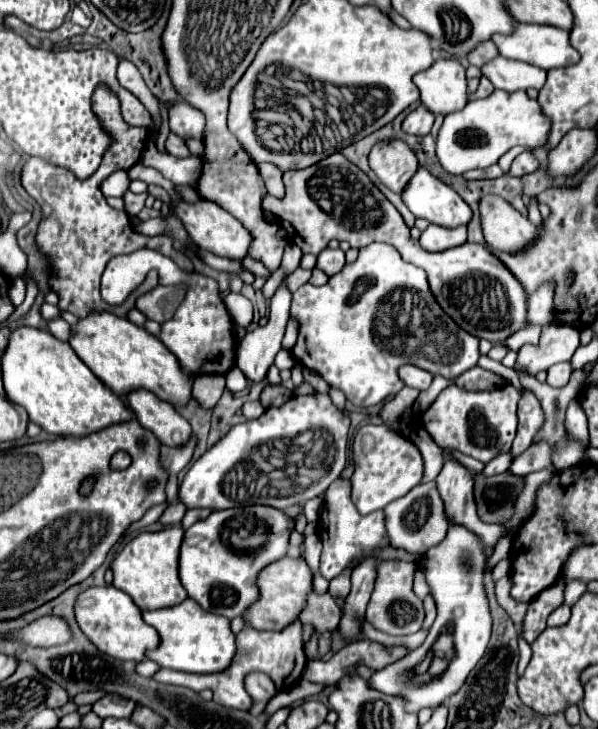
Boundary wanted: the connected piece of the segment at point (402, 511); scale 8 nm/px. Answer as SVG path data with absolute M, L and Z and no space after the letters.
M421 483L413 487L405 497L395 499L385 509L387 539L393 549L405 549L407 553L425 555L431 547L439 545L447 533L447 521L443 519L443 501L435 491L435 483Z

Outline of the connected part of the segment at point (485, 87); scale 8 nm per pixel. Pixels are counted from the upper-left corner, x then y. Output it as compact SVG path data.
M481 77L478 89L475 93L470 93L468 96L468 101L472 101L475 99L485 98L489 96L494 91L493 84L486 78Z

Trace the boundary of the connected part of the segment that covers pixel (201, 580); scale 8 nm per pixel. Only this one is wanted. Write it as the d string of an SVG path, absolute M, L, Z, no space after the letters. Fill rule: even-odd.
M251 505L215 511L185 529L179 549L179 581L205 611L227 619L239 617L259 595L255 575L261 567L285 557L289 533L291 521L273 507Z

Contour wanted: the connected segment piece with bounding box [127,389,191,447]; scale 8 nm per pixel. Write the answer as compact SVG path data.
M147 389L131 391L127 395L127 403L129 409L137 415L139 423L145 429L151 429L163 445L179 447L187 443L191 435L191 425L179 415L179 411L171 403L161 401Z

